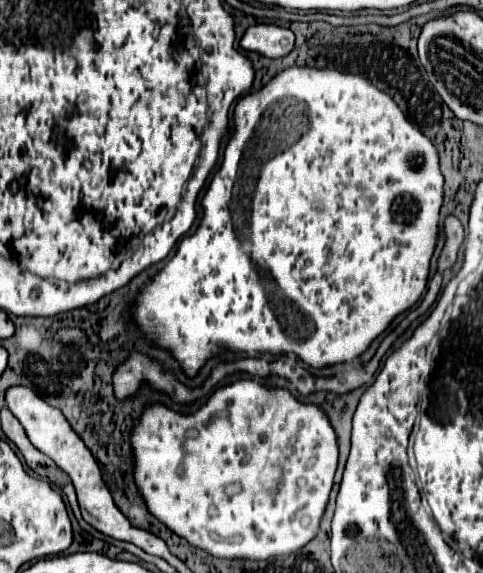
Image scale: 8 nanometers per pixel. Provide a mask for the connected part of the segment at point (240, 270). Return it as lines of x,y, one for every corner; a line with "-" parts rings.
291,66
291,68
285,68
281,72
277,72
261,90
257,92
251,92
251,94
245,94
237,104
235,104
235,110
233,110
233,134
231,138
227,140
225,144
225,150
223,150
223,162
219,166
219,170
213,174
209,186
207,186
207,192
201,200
201,208
203,208
203,218
195,230
195,234
187,236
175,256
165,264
163,270
155,272
141,288
139,288
139,298
135,300
135,306
131,308
129,316
131,320
139,326
139,332
143,334
143,338
147,338
149,342
153,342
155,346
171,352
171,356
177,360
177,364
181,366
181,370
185,372
185,376
189,378
195,378
199,374
199,370
205,366
207,360
215,358
221,350
233,350
233,352
243,352
243,354
271,354
271,356
279,356
279,354
295,354
303,364
307,364
309,368
313,370
321,370
321,368
327,368
327,366
335,366
335,364
341,364
341,362
349,362
353,358
359,358
367,348
369,344
381,336
387,326
399,316
403,314
405,310
409,310
417,300
419,296
423,294
425,286
427,286
427,278
429,278
429,268
431,268
431,256
435,252
435,246
437,246
437,240
439,240
439,212
441,212
441,206
443,206
443,184
445,184
445,178
439,170
439,154
437,154
437,148
435,144
421,132
417,130
407,118
405,114
399,110
397,102
377,90
369,80
365,80
363,76
359,74
347,74
347,72
339,72
339,70
331,70
331,68
311,68
311,66

